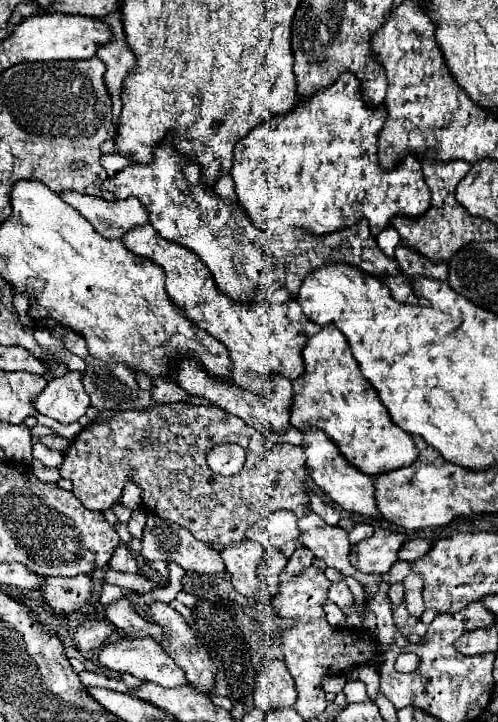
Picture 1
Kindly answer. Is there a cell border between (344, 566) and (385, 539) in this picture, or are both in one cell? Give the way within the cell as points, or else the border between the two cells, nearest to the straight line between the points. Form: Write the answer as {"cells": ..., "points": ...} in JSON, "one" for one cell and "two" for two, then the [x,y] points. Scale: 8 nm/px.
{"cells":"two","points":[[352,546],[350,549],[349,558],[351,564],[359,572],[362,572],[363,574],[381,576]]}

